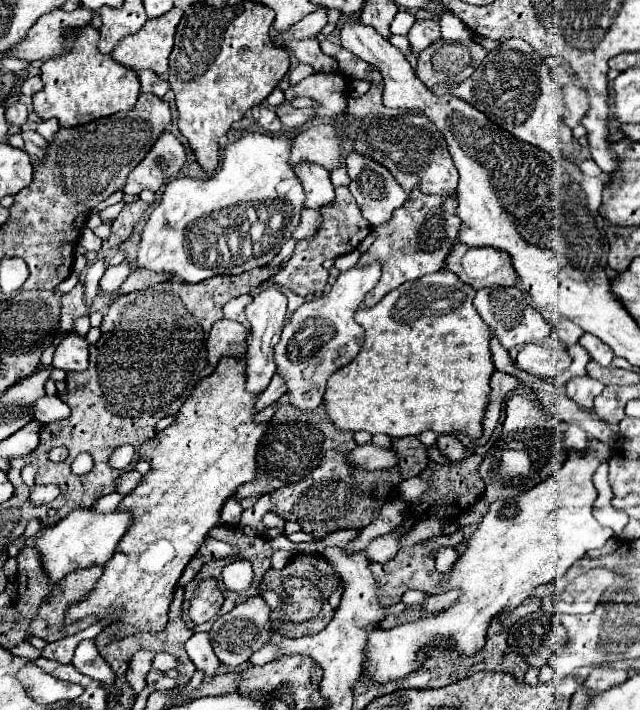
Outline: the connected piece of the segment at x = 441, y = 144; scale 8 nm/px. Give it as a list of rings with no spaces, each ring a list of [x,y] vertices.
[[[395,116],[395,118],[367,118],[361,122],[357,136],[353,140],[353,150],[357,150],[359,154],[371,156],[373,160],[381,162],[385,168],[391,170],[391,174],[395,176],[395,180],[405,188],[405,192],[409,192],[413,186],[419,186],[425,194],[439,194],[439,196],[447,196],[453,194],[457,190],[457,168],[449,156],[449,146],[445,144],[445,138],[441,136],[441,132],[437,132],[433,128],[433,124],[429,124],[429,120],[425,120],[425,116]]]

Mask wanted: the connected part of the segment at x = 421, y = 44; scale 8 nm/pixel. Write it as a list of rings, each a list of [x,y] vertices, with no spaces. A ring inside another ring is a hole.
[[[419,20],[413,24],[413,28],[407,34],[409,44],[411,44],[411,52],[419,54],[421,50],[425,50],[427,46],[431,46],[433,42],[437,42],[441,38],[439,32],[439,20]]]

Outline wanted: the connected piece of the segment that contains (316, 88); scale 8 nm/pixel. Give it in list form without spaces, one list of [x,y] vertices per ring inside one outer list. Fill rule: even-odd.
[[[315,72],[307,76],[303,82],[291,86],[284,92],[286,100],[293,98],[311,98],[317,102],[313,106],[315,118],[333,118],[347,108],[347,98],[349,98],[349,82],[341,72]]]

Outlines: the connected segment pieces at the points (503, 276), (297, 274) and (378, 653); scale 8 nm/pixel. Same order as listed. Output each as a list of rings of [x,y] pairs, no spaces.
[[[453,246],[445,262],[447,270],[455,272],[475,290],[485,286],[515,286],[517,274],[511,266],[509,254],[495,248],[467,248],[461,256],[461,246]]]
[[[347,186],[335,188],[335,200],[331,206],[323,206],[323,226],[311,240],[301,240],[295,246],[295,252],[289,262],[283,264],[283,268],[273,276],[275,284],[289,286],[293,294],[299,294],[303,298],[309,298],[309,294],[315,298],[323,292],[327,284],[327,270],[321,266],[327,258],[337,258],[347,252],[353,252],[371,232],[371,224],[361,216],[361,210],[357,208],[351,192]]]
[[[591,440],[587,452],[571,452],[547,480],[511,500],[495,500],[467,540],[467,548],[449,576],[449,588],[461,588],[463,596],[439,616],[427,616],[391,630],[369,630],[365,666],[371,664],[373,680],[387,682],[407,676],[421,664],[421,660],[417,660],[421,648],[435,640],[447,642],[459,652],[475,654],[485,644],[489,622],[501,614],[501,610],[517,608],[537,586],[563,576],[587,550],[603,548],[614,532],[593,516],[593,504],[597,500],[593,474],[603,462],[609,462],[609,458],[611,448],[599,440]]]

